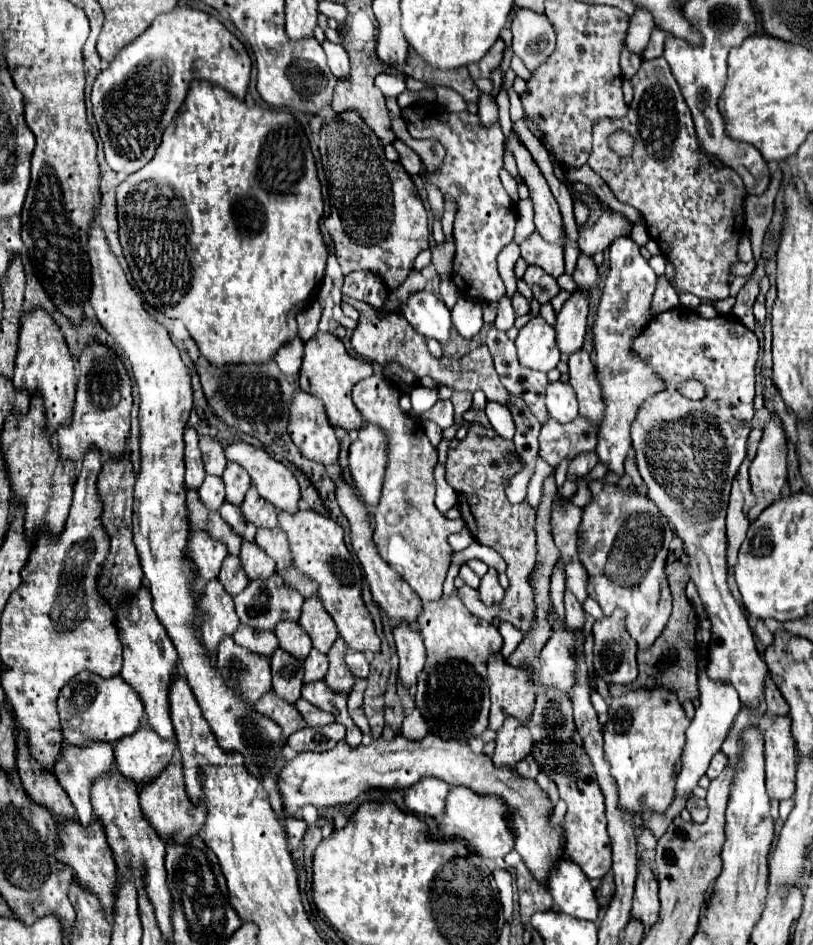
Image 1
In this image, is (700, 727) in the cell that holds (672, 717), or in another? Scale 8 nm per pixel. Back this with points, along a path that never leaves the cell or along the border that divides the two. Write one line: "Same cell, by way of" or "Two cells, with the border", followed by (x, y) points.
Two cells, with the border (675, 797), (676, 777), (679, 775), (680, 772), (680, 757), (683, 753), (683, 748), (686, 742), (686, 731), (687, 728), (690, 726), (690, 721)

